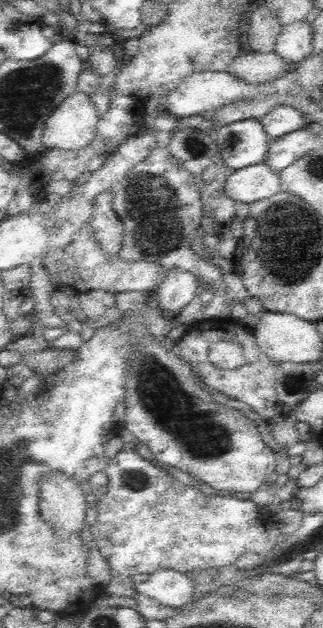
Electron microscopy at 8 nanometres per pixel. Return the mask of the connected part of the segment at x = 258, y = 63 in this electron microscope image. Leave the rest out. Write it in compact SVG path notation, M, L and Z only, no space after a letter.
M249 50L249 53L235 57L229 63L227 72L246 83L260 85L284 77L287 64L274 51L263 53Z

